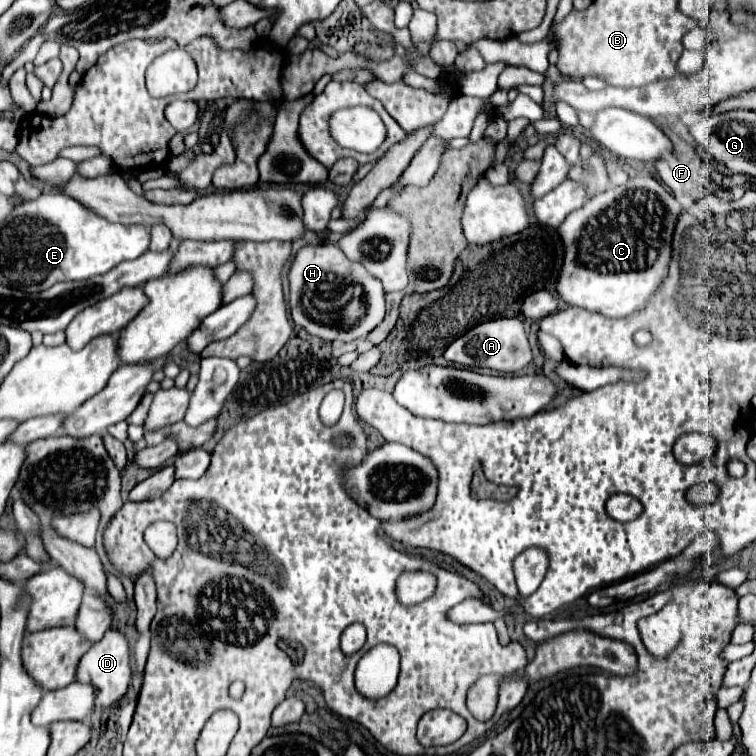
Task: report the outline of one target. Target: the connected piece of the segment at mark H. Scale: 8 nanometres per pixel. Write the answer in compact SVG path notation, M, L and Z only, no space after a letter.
M338 245L302 247L290 267L290 307L296 325L322 341L354 341L366 337L380 325L386 313L384 287L380 279L372 277L364 265L344 257Z

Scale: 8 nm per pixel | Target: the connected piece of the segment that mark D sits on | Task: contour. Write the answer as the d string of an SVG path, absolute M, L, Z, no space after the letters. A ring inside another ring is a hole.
M110 629L98 643L92 645L92 649L80 659L78 665L78 681L90 683L96 687L96 705L108 707L114 701L122 699L128 691L132 679L132 663L130 663L130 643L124 631Z

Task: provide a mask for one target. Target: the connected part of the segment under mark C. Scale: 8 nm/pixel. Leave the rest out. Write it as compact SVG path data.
M650 175L630 177L626 185L608 189L572 211L558 229L566 247L564 267L556 283L560 299L572 307L596 311L606 317L630 317L634 311L642 311L652 301L656 289L660 289L660 283L664 283L664 275L668 275L672 237L682 211L684 207Z

